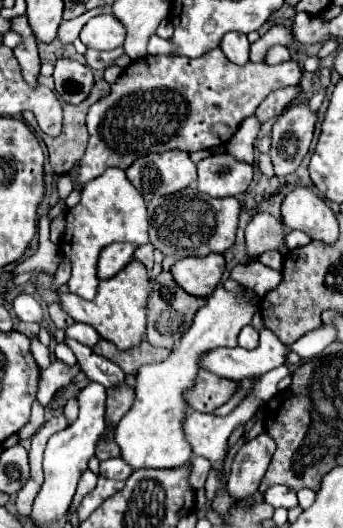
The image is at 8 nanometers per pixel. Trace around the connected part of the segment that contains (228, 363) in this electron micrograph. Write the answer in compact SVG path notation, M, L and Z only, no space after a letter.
M258 314L254 316L252 326L258 328L258 332L260 332L260 344L258 344L258 348L254 348L254 350L246 350L246 348L240 348L240 346L236 346L236 348L216 348L216 350L208 352L202 358L202 368L210 370L210 372L214 372L214 374L218 374L222 378L230 378L230 380L240 382L244 378L256 380L258 376L266 374L268 370L274 370L274 368L286 364L286 356L288 356L290 348L286 344L282 344L278 340L278 336L274 336L274 332L270 332L268 328L264 328L264 324L262 324L262 320L260 320Z

